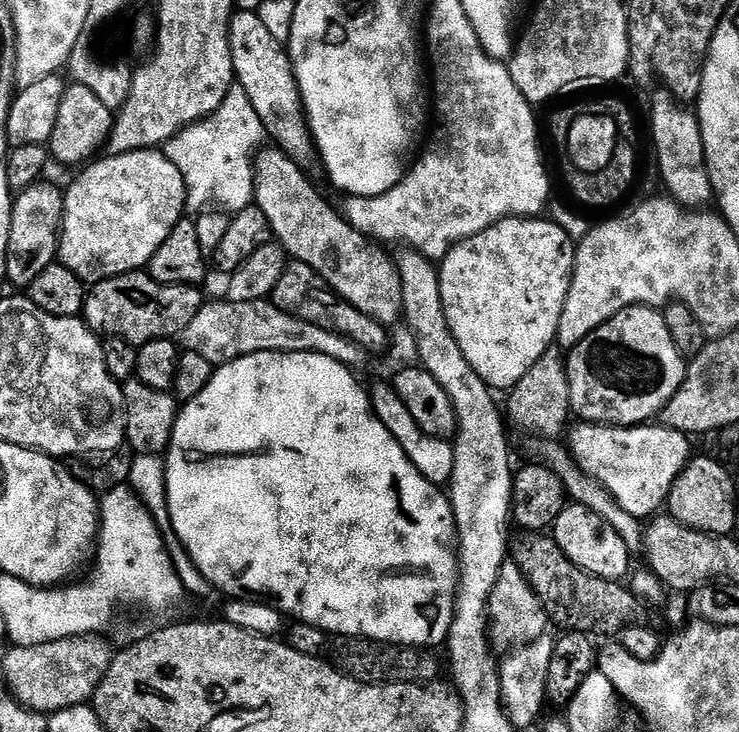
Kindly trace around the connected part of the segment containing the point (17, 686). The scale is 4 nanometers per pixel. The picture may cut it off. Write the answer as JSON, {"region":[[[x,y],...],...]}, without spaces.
{"region":[[[100,634],[62,638],[58,642],[9,647],[2,675],[19,703],[34,712],[55,714],[87,705],[112,664],[114,648]]]}

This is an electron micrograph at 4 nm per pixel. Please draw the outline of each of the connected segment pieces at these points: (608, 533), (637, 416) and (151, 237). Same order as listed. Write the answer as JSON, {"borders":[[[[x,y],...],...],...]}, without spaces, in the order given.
{"borders":[[[[572,502],[565,506],[552,524],[550,535],[562,550],[562,554],[566,554],[570,562],[574,562],[574,566],[598,578],[623,581],[625,579],[623,576],[627,574],[634,558],[617,530],[608,525],[598,514],[590,511],[586,505]]],[[[636,304],[633,308],[614,314],[602,326],[598,326],[582,342],[578,342],[567,353],[566,365],[569,380],[569,402],[571,411],[580,415],[581,421],[597,426],[619,426],[631,428],[655,421],[660,412],[674,398],[682,386],[686,371],[686,360],[674,344],[670,330],[664,321],[664,312]]],[[[143,148],[137,152],[118,156],[108,154],[105,157],[105,160],[89,163],[83,169],[85,172],[64,192],[64,223],[58,260],[85,282],[109,280],[127,272],[147,269],[158,246],[162,246],[162,242],[170,238],[174,226],[185,219],[184,203],[190,200],[182,170],[163,151]]]]}

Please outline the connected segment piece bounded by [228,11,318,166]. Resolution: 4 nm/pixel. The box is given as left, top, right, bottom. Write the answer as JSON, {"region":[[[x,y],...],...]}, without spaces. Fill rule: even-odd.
{"region":[[[237,11],[233,15],[228,25],[232,71],[239,87],[250,98],[265,131],[276,138],[275,143],[280,151],[285,152],[297,164],[308,166],[311,160],[317,159],[318,153],[304,111],[304,99],[300,96],[300,87],[285,45],[276,41],[275,34],[264,25],[262,17],[260,12]]]}

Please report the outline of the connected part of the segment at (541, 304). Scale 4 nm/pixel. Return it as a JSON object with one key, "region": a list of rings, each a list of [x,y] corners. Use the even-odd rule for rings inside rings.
{"region":[[[509,218],[507,220],[499,220],[494,226],[482,230],[470,238],[459,240],[446,253],[444,259],[439,261],[440,293],[442,294],[442,306],[446,314],[446,322],[458,342],[466,362],[470,362],[470,366],[478,374],[478,378],[482,378],[488,383],[489,388],[493,390],[499,390],[499,388],[511,390],[523,375],[538,362],[547,348],[557,343],[556,331],[560,325],[562,310],[566,306],[566,294],[570,290],[570,282],[572,281],[575,265],[576,244],[567,236],[566,230],[562,226],[556,225],[551,218]]]}

